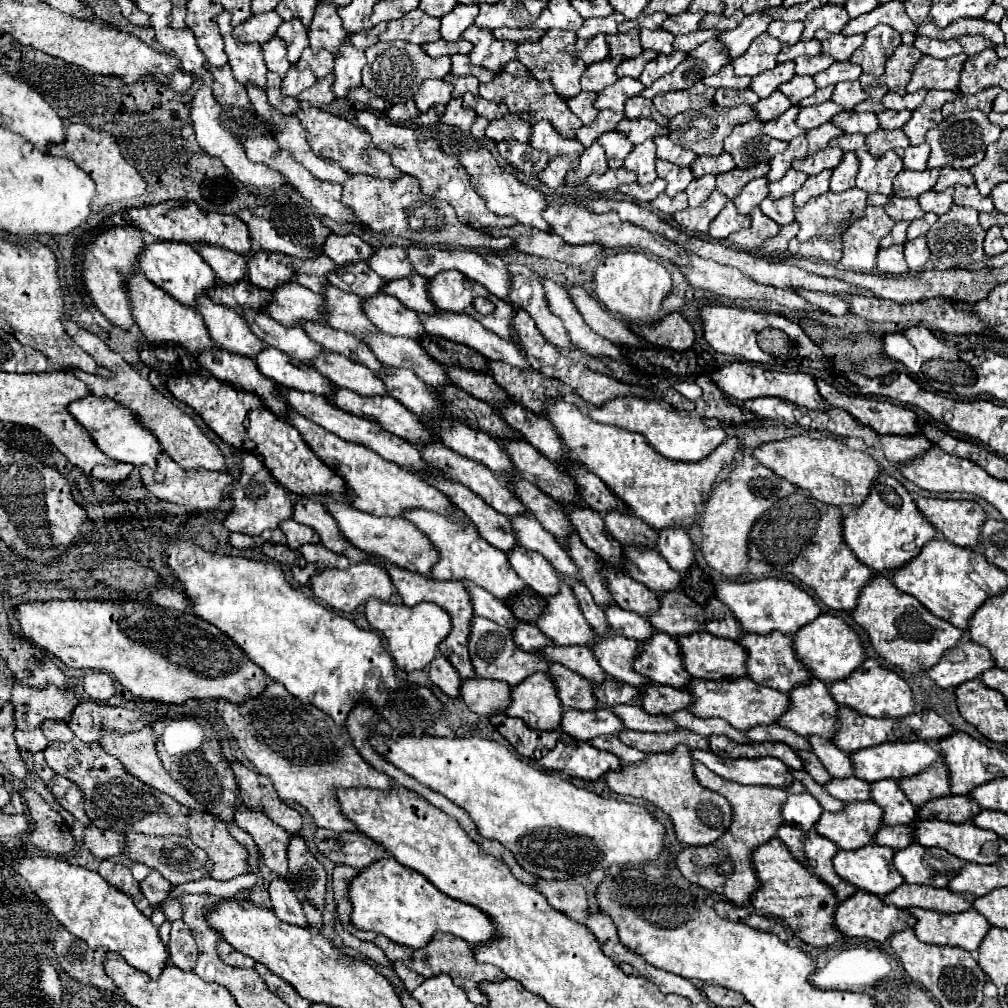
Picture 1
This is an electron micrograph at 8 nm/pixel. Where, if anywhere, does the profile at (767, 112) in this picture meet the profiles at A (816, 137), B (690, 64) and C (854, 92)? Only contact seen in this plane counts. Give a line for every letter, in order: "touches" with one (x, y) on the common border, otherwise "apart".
A: apart
B: apart
C: apart

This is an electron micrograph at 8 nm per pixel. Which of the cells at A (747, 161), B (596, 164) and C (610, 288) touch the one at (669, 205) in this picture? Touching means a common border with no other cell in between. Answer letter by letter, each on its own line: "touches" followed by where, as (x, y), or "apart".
A: apart
B: apart
C: apart

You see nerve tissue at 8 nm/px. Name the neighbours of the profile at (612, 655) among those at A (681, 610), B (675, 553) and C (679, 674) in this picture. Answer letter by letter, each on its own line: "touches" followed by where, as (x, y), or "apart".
A: apart
B: apart
C: touches (637, 671)

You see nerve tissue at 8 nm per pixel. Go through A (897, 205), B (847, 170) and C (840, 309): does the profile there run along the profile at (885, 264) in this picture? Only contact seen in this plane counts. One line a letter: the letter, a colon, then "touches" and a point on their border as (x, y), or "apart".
A: apart
B: apart
C: apart

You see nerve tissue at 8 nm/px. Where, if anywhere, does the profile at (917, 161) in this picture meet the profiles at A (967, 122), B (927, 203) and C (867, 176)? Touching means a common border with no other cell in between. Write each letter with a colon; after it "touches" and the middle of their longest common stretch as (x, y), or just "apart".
A: touches (929, 153)
B: apart
C: touches (900, 158)

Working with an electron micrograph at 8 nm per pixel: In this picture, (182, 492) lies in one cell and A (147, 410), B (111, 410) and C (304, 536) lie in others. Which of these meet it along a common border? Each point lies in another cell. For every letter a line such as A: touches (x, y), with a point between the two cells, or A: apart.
A: touches (192, 469)
B: touches (155, 464)
C: apart

